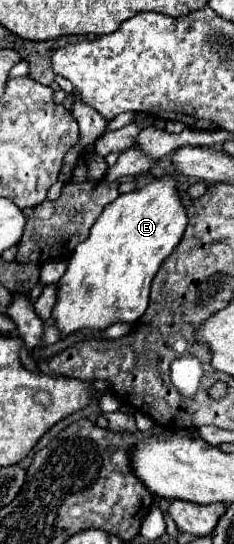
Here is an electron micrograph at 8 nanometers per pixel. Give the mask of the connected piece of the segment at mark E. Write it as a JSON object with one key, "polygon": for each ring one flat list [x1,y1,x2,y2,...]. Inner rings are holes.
{"polygon":[[163,175,107,205,89,237,75,247,69,267,59,279,61,289,51,317,61,335,83,327,107,329,117,321,135,323,147,309,153,277,183,237,185,227,187,215,173,175]]}

